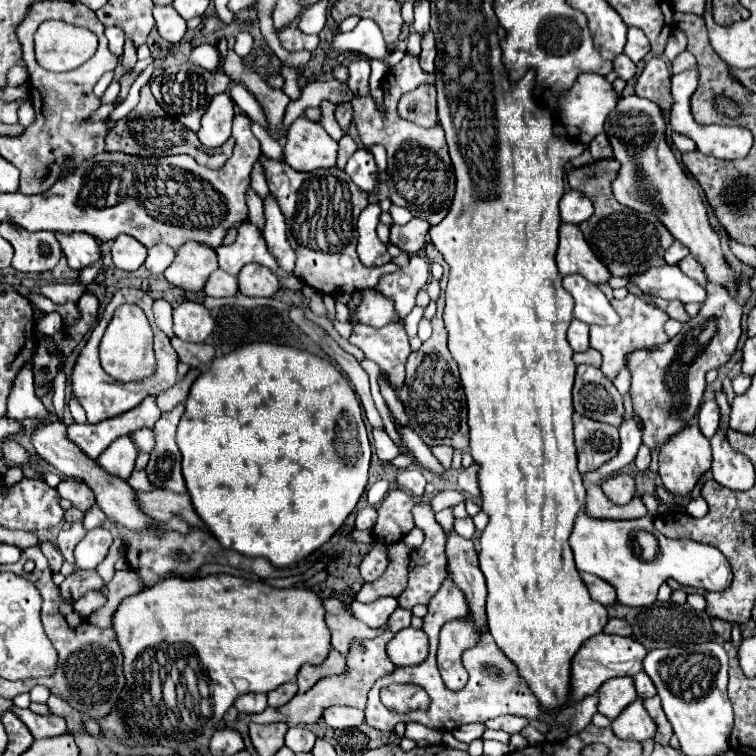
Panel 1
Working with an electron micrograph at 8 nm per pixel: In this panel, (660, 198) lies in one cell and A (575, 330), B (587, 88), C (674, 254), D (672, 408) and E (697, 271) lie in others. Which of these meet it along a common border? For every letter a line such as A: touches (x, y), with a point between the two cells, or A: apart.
A: apart
B: touches (609, 113)
C: touches (683, 244)
D: touches (726, 286)
E: touches (702, 265)

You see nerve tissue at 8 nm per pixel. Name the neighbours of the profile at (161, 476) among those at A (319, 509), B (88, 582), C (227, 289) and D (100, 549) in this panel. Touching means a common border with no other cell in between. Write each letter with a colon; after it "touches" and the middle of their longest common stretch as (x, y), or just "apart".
A: touches (179, 449)
B: apart
C: apart
D: apart

